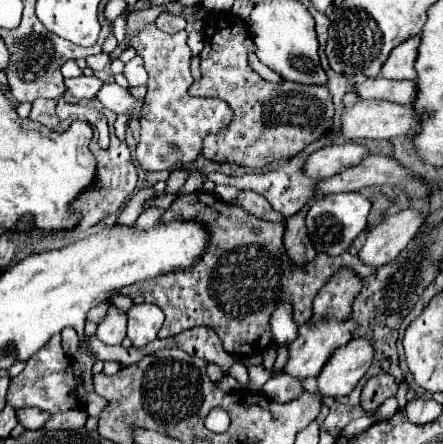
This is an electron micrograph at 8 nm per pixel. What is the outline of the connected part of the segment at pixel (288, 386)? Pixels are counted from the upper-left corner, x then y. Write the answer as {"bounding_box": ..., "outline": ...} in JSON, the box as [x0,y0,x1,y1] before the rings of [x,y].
{"bounding_box":[261,374,303,404],"outline":[[[279,374],[279,376],[265,382],[261,394],[273,402],[285,404],[285,402],[291,402],[293,398],[297,398],[301,392],[303,392],[303,386],[299,384],[297,378],[289,378],[285,374]]]}

